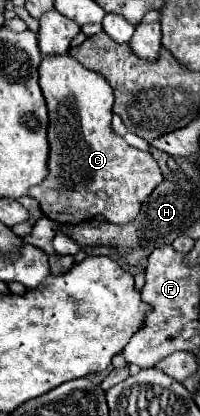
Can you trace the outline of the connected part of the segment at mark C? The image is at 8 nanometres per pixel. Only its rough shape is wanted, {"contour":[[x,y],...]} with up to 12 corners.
{"contour":[[43,57],[49,175],[59,225],[137,217],[163,173],[111,129],[113,89]]}

